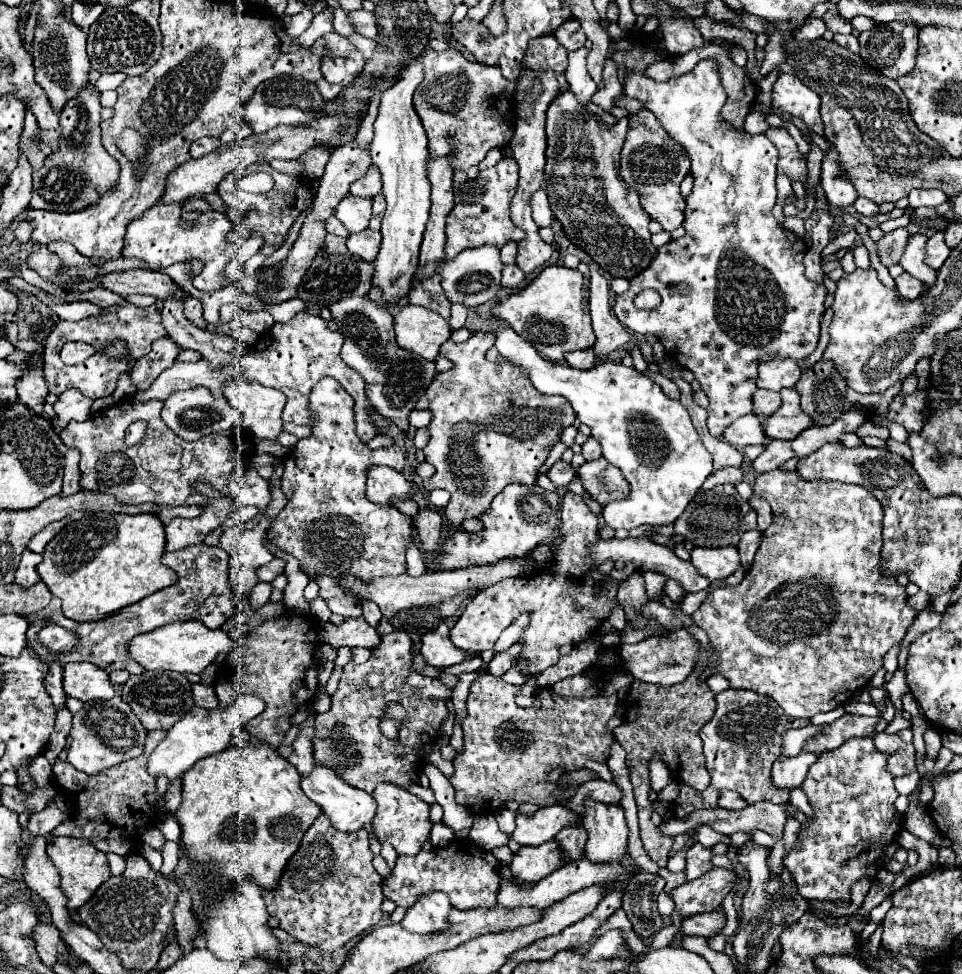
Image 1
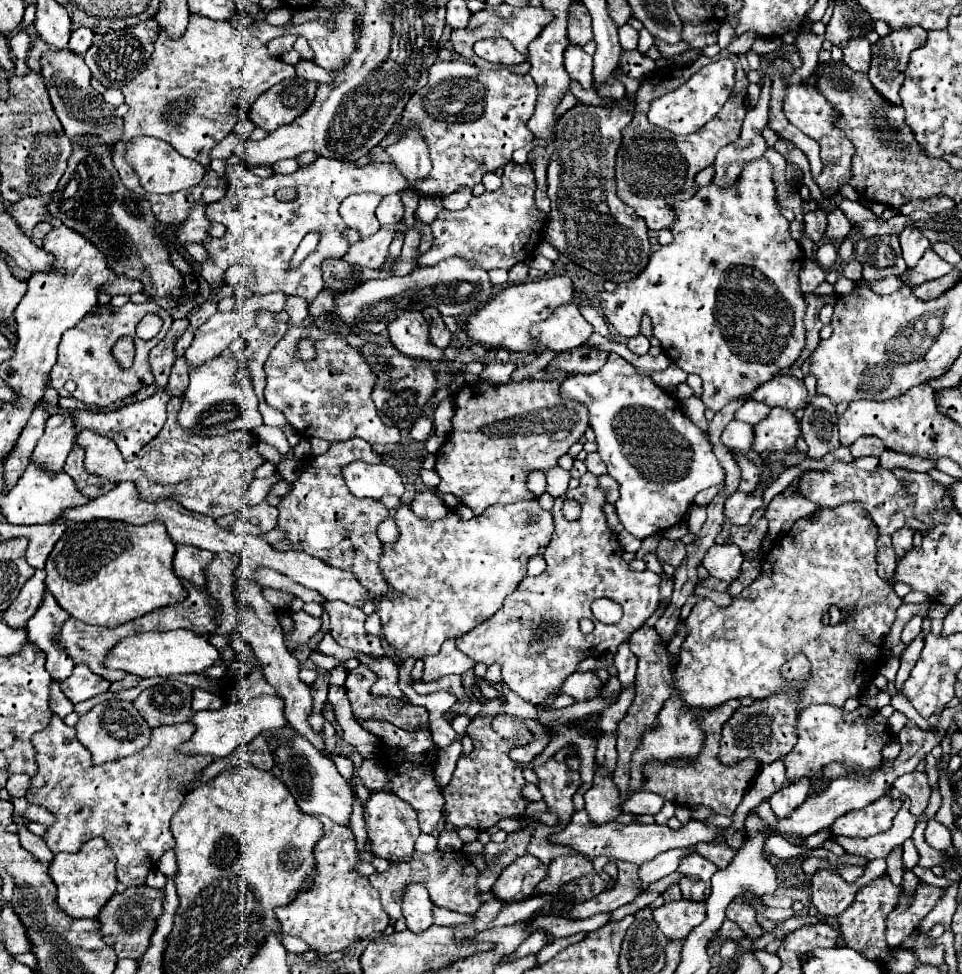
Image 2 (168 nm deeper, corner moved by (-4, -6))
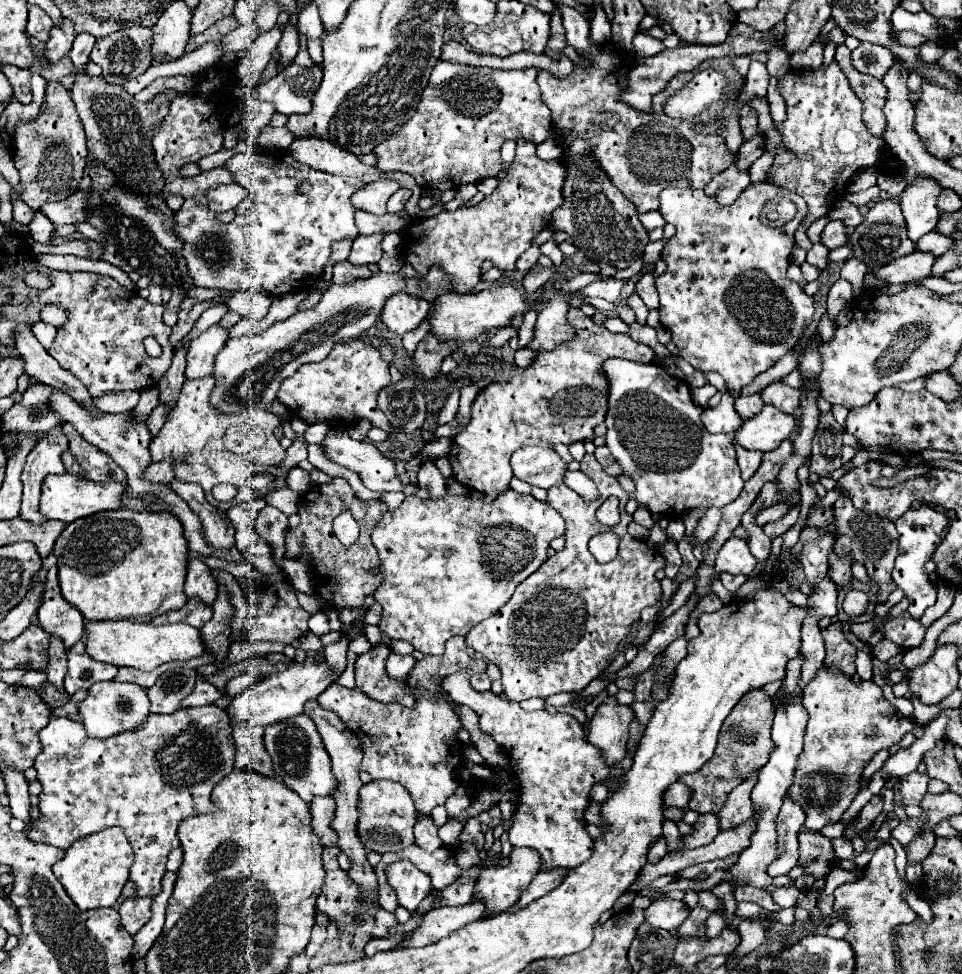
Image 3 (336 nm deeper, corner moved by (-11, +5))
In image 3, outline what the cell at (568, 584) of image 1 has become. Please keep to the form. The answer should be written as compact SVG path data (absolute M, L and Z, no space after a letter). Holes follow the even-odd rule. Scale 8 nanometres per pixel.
M585 454L585 458L581 460L581 470L597 484L597 490L601 494L597 500L585 500L575 490L567 490L565 484L557 484L557 486L547 490L549 492L547 502L567 522L567 528L565 528L565 534L563 534L565 536L565 548L559 550L553 558L547 558L537 572L533 572L527 580L523 580L515 588L515 594L511 596L511 600L503 608L499 608L487 620L479 622L467 634L467 646L471 646L483 658L487 658L489 662L499 666L503 692L509 700L515 700L515 702L521 702L521 700L527 700L527 698L533 698L533 696L547 698L547 696L553 696L553 694L559 694L559 692L583 690L591 680L595 680L603 674L609 656L617 650L617 644L625 638L629 626L635 620L639 620L641 610L647 608L647 606L657 604L659 598L661 598L661 584L659 584L655 572L657 572L657 568L665 566L665 560L657 550L647 548L645 542L641 542L637 538L631 538L627 534L627 526L633 520L625 512L625 502L629 500L629 496L617 484L617 478L609 476L601 468L601 464L597 462L597 458L593 454ZM609 496L617 496L619 502L621 502L619 504L621 520L619 520L617 526L611 526L611 528L601 524L595 518L595 510ZM599 532L615 532L621 538L617 558L607 562L607 564L599 564L587 548L589 540Z

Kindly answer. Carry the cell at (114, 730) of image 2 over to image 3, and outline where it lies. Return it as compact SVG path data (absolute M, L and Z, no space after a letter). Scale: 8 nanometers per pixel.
M99 682L93 684L87 692L87 698L79 706L79 714L83 718L83 726L87 736L91 738L109 738L119 732L139 730L149 716L149 698L145 690L137 684L129 682Z

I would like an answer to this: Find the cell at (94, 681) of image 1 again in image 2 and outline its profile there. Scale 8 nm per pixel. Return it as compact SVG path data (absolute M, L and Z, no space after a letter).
M80 663L80 665L74 665L74 671L68 679L64 679L60 683L62 687L62 693L72 701L72 703L80 703L80 701L86 701L98 693L104 693L108 691L110 687L110 681L106 681L104 677L96 675L90 671L88 665Z

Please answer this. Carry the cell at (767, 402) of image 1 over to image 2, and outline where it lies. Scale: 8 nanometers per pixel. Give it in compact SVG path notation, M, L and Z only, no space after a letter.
M748 399L734 415L734 419L738 421L744 421L744 423L750 423L750 425L756 425L760 419L764 419L764 415L768 415L768 405L764 403L756 403L754 399Z

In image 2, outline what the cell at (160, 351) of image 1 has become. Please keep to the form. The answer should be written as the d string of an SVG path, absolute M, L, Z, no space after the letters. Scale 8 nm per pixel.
M176 319L170 327L170 331L166 333L166 339L162 339L152 351L150 351L150 367L154 371L154 377L156 377L156 385L160 389L166 387L168 383L168 375L170 375L170 369L176 361L174 357L174 345L178 341L178 337L186 331L188 327L188 319Z

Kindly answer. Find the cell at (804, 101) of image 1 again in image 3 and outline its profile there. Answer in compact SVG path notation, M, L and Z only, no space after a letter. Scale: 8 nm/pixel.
M833 60L831 66L827 68L817 68L817 70L791 70L783 78L779 78L779 92L785 98L787 104L787 120L777 124L777 130L783 136L783 142L777 148L775 162L769 168L769 176L777 186L783 186L787 190L797 192L807 204L809 204L809 214L803 220L807 226L815 222L817 218L825 216L831 208L833 202L845 196L845 188L849 186L851 178L863 170L873 166L879 156L883 154L885 142L873 134L867 132L861 114L863 114L863 104L851 90L843 70L839 64Z

